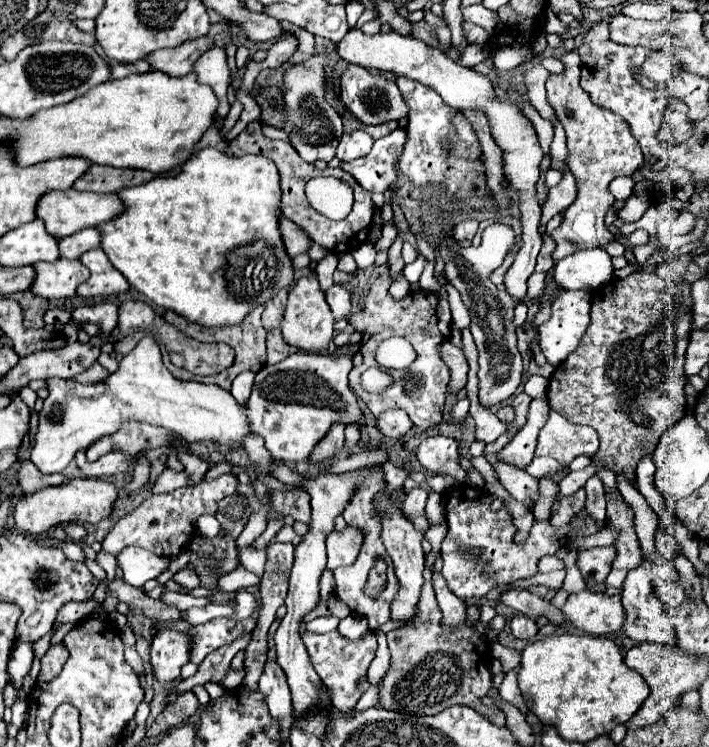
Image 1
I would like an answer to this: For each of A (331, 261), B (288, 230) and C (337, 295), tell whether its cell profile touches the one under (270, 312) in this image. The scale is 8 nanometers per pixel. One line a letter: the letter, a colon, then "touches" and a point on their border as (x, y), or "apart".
A: apart
B: apart
C: apart

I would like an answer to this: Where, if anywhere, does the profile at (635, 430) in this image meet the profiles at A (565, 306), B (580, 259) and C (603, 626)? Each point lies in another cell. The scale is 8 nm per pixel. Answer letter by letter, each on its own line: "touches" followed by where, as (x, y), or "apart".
A: touches (583, 333)
B: touches (602, 284)
C: apart

